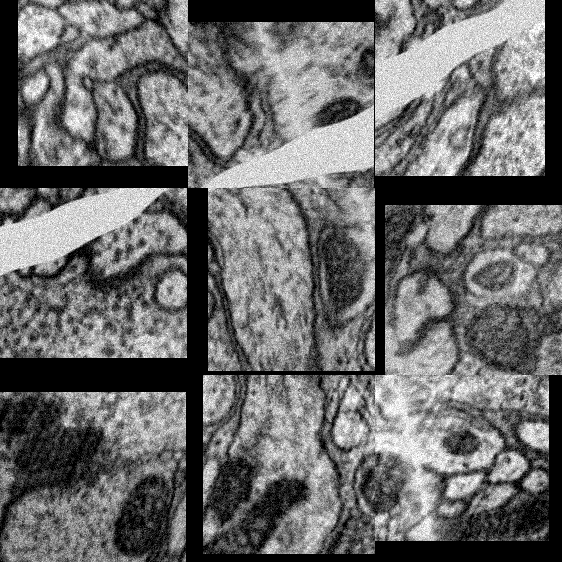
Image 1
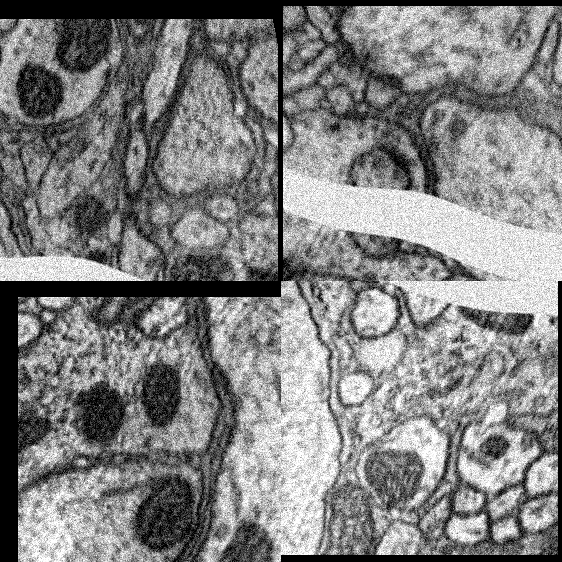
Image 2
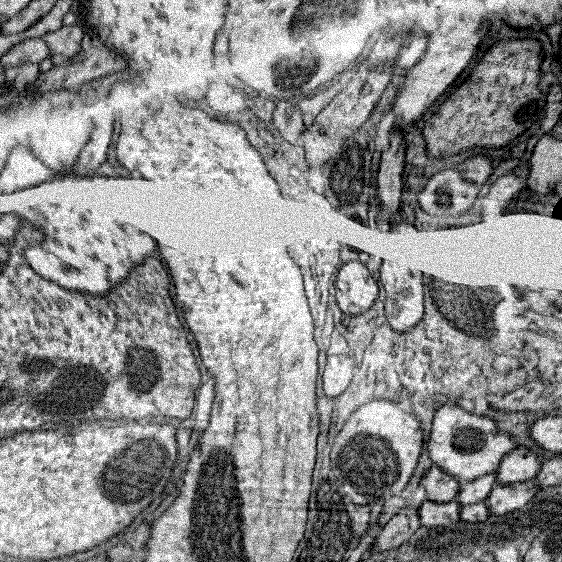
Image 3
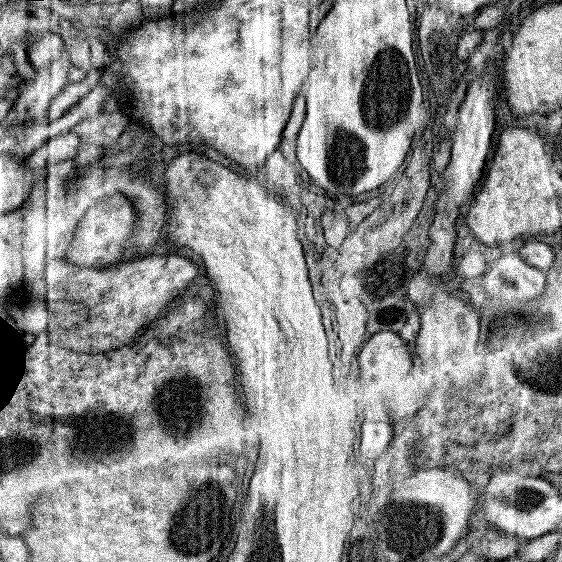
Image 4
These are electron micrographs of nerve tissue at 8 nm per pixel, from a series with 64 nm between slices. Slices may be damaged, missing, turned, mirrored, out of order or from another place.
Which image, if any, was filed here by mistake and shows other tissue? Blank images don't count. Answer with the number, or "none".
none

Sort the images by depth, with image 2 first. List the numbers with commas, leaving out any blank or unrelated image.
2, 4, 3, 1

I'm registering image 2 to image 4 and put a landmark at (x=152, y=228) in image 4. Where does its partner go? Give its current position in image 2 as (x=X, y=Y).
(x=413, y=185)

